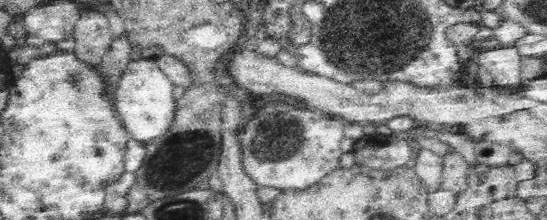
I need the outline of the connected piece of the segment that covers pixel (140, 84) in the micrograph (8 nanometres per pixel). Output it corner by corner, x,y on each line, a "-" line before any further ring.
140,56
140,59
130,59
124,73
121,75
117,91
115,92
117,99
117,103
115,104
117,106
116,114
123,123
129,137
146,143
150,138
158,137
168,131
175,114
176,99
172,93
174,86
175,84
168,79
168,76
160,70
156,58
144,58

